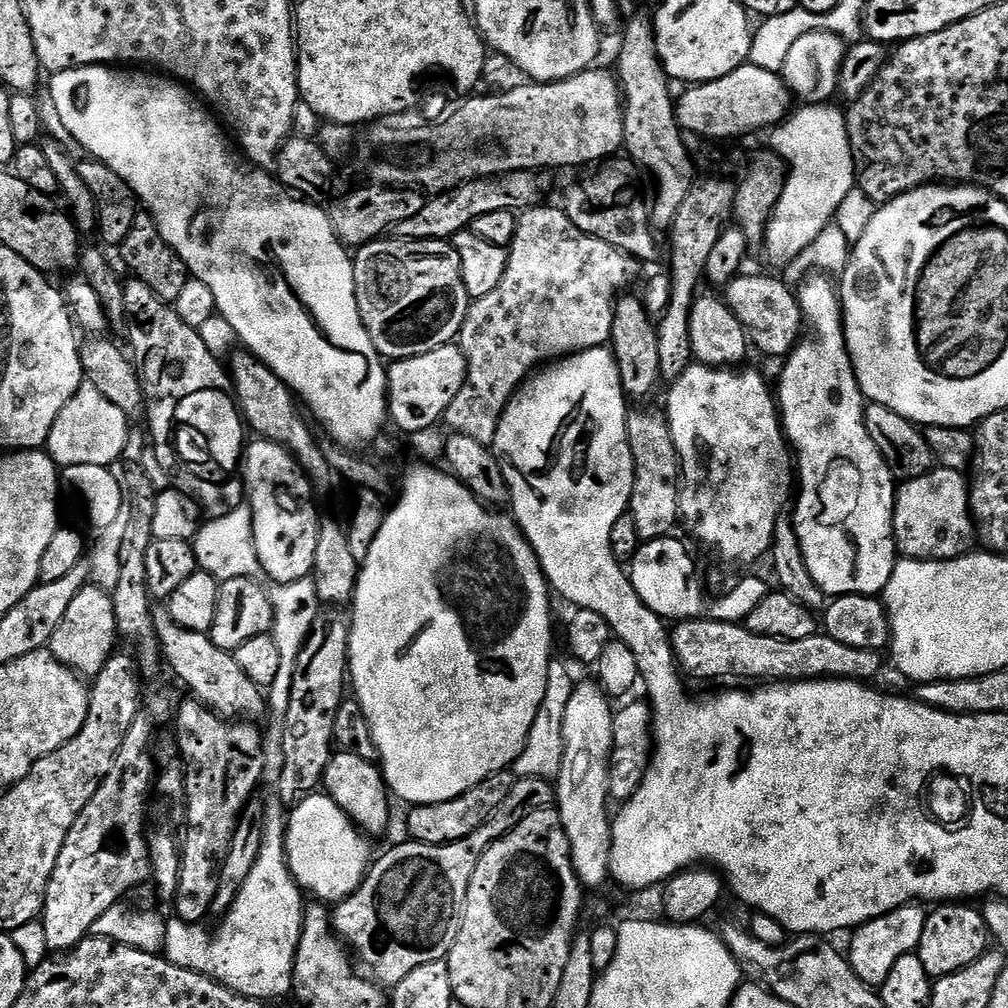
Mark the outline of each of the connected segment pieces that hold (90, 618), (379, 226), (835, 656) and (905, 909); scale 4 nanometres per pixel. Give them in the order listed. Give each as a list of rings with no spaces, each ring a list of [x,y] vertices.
[[[85,586],[78,594],[74,594],[74,602],[70,602],[62,622],[58,622],[58,630],[54,630],[52,635],[50,651],[59,664],[64,664],[65,667],[72,669],[73,672],[84,678],[95,678],[100,673],[102,666],[115,649],[112,647],[115,646],[116,640],[118,641],[112,601],[111,595],[107,591],[93,586]]]
[[[364,187],[368,188],[356,188],[326,208],[334,234],[349,250],[369,244],[371,240],[379,240],[387,233],[384,232],[387,228],[388,231],[394,230],[402,222],[406,222],[406,218],[414,218],[414,214],[422,210],[426,199],[425,193],[415,188]]]
[[[709,618],[681,620],[674,628],[676,629],[670,632],[670,643],[675,663],[685,673],[688,671],[700,680],[795,682],[831,678],[872,682],[880,672],[881,653],[877,649],[858,650],[830,638],[827,634],[783,640],[754,634],[743,623]]]
[[[919,903],[904,904],[901,908],[890,910],[870,922],[860,925],[851,933],[852,941],[846,947],[848,965],[862,978],[864,984],[879,986],[886,982],[890,970],[894,970],[894,962],[898,958],[915,953],[922,938],[922,926],[926,926],[928,912]]]

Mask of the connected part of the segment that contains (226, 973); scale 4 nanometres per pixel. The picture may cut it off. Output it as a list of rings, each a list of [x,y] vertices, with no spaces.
[[[265,823],[262,835],[259,837],[260,853],[256,856],[254,866],[244,884],[238,890],[236,900],[227,912],[223,913],[220,925],[216,933],[211,936],[204,926],[193,926],[179,918],[167,921],[165,930],[165,942],[162,949],[163,955],[172,963],[183,968],[193,968],[203,976],[209,976],[211,980],[217,980],[222,986],[250,998],[267,1002],[276,1000],[280,996],[280,988],[287,989],[292,975],[292,962],[296,955],[296,942],[300,938],[300,930],[304,926],[302,913],[302,889],[292,879],[291,872],[286,867],[286,861],[282,855],[282,828],[281,825]]]

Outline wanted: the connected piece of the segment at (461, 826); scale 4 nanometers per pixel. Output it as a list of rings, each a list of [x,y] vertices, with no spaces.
[[[507,771],[494,772],[482,782],[478,782],[478,786],[470,786],[470,790],[458,794],[458,798],[409,807],[408,832],[412,835],[409,837],[417,844],[449,844],[474,834],[474,830],[478,830],[478,826],[487,822],[490,814],[494,814],[494,810],[498,810],[498,806],[506,802],[506,794],[513,781],[513,777],[508,775]]]

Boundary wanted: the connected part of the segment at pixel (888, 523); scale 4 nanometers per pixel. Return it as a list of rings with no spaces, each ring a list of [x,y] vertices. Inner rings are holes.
[[[809,274],[799,281],[798,301],[800,314],[805,325],[812,327],[812,333],[805,335],[797,343],[796,347],[788,353],[783,361],[784,369],[780,372],[780,396],[778,392],[778,411],[782,421],[782,427],[787,443],[796,451],[796,460],[800,463],[800,497],[796,500],[796,520],[794,519],[795,536],[800,543],[800,552],[804,555],[806,570],[810,570],[810,578],[814,578],[816,585],[823,590],[825,597],[838,596],[876,596],[883,593],[884,588],[890,582],[890,574],[894,570],[898,553],[896,539],[892,537],[892,514],[889,505],[884,504],[884,476],[886,477],[886,465],[880,457],[880,451],[874,446],[874,442],[866,434],[864,426],[864,409],[866,397],[860,391],[860,384],[856,381],[856,372],[852,369],[852,360],[848,357],[848,347],[844,342],[844,327],[842,325],[842,309],[840,297],[835,283],[832,284],[827,275]]]

